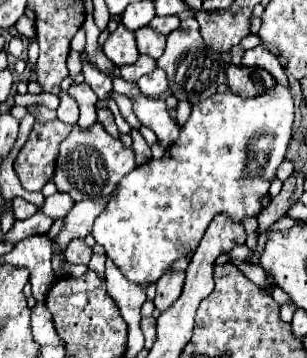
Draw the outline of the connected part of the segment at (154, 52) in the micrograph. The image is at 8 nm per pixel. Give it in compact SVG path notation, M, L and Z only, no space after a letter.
M148 26L136 30L136 42L138 42L140 54L148 54L154 60L158 60L166 48L166 36L150 30Z

